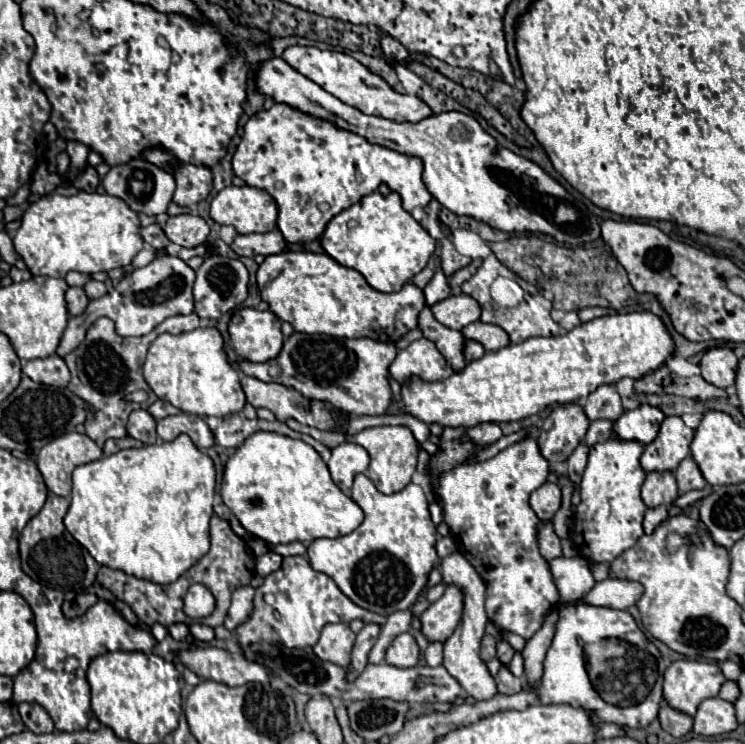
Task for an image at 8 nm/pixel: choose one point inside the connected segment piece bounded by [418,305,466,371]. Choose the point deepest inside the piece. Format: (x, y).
(450, 342)

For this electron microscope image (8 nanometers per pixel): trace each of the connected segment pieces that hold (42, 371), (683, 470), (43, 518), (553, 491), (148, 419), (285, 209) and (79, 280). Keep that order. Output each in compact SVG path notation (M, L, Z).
M58 355L26 361L22 367L22 373L26 373L32 381L52 385L52 387L66 387L70 381L70 371L64 359Z
M692 457L682 459L680 465L676 467L674 475L676 475L676 481L678 481L680 493L692 491L692 489L704 489L706 487L706 481L704 481L704 477L700 473L700 467L696 465L696 461Z
M48 495L44 507L38 515L34 515L28 525L22 531L20 537L20 557L22 557L22 571L32 577L36 583L60 589L64 593L68 591L80 591L88 589L96 581L98 563L92 559L92 555L66 531L64 527L64 515L70 507L70 501L66 497Z
M544 483L530 495L530 507L542 521L550 521L560 509L560 487L556 483Z
M146 409L132 411L126 429L128 429L128 435L130 437L142 441L144 445L150 445L150 443L156 443L158 441L156 421L154 421L154 417Z
M274 103L270 109L260 109L248 119L232 167L248 185L266 189L276 199L276 225L288 243L310 243L318 239L334 215L364 195L374 193L380 183L400 193L406 211L426 207L432 199L422 183L422 161L418 157L396 153L384 145L372 145L332 121L300 113L280 103Z
M77 271L69 272L66 277L65 281L68 286L80 286L83 287L89 280L91 279L90 275L88 274L81 274Z

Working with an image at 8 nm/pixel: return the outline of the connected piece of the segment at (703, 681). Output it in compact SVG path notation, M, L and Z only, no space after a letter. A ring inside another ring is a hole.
M680 659L664 673L664 699L670 707L694 715L700 701L716 697L724 681L718 663Z

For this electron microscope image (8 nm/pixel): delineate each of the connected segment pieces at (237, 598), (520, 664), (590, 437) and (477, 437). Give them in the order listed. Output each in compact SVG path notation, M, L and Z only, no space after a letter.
M250 585L246 587L238 587L232 595L232 605L230 605L230 611L226 615L226 621L224 621L224 627L228 631L234 631L236 627L240 627L252 613L252 599L254 599L254 589Z
M516 651L516 653L514 653L508 669L510 669L516 677L520 677L520 679L524 677L524 657L522 657L522 651Z
M598 419L598 421L592 421L590 423L590 429L586 433L586 443L588 445L594 445L594 443L604 443L612 437L612 421L606 421L606 419Z
M482 423L482 425L476 425L472 429L466 431L466 435L478 445L478 447L488 447L492 443L496 443L500 437L502 437L502 431L496 423Z

